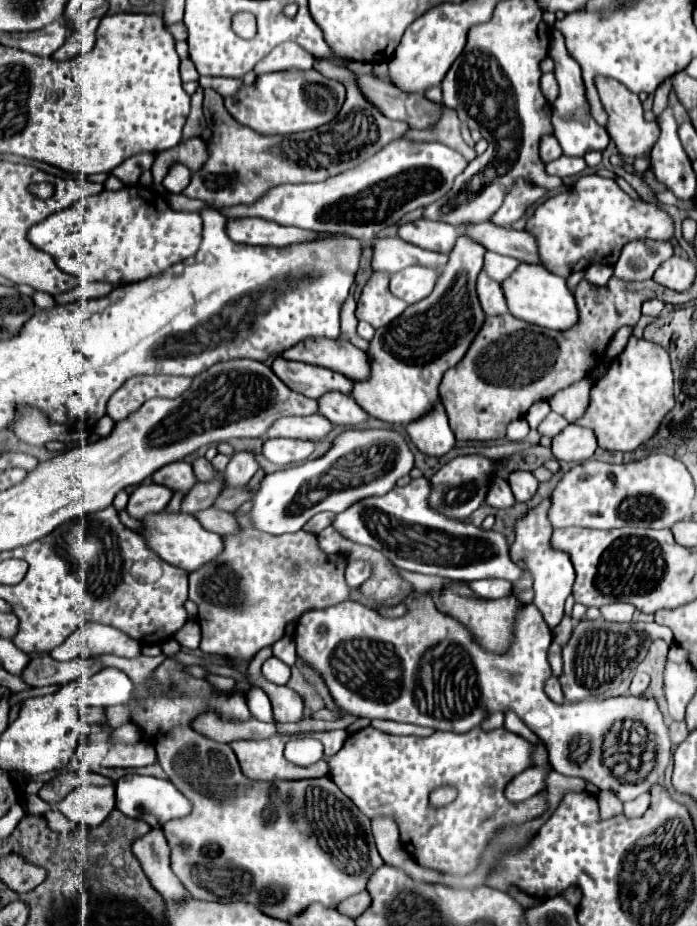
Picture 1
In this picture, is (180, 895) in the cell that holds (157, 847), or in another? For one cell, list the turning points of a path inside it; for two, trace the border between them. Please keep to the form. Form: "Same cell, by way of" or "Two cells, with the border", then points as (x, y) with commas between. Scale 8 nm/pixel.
Same cell, by way of (163, 869)

